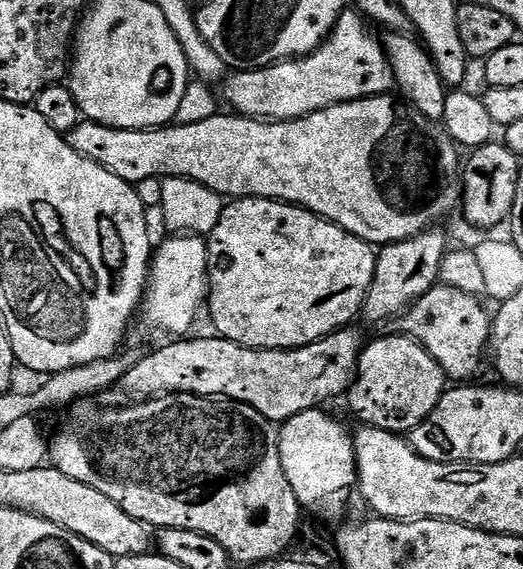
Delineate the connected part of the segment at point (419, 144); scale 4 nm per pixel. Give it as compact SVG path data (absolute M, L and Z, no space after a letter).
M379 96L377 98L361 98L355 102L341 102L332 108L324 108L320 112L312 112L303 118L293 118L287 122L275 122L260 118L247 118L234 112L217 112L210 119L201 120L200 123L192 123L187 126L167 124L153 130L121 130L105 126L99 122L89 120L79 121L78 125L70 131L68 141L80 156L100 164L112 176L120 176L120 180L137 184L149 178L163 180L166 178L186 178L188 181L199 182L212 192L219 194L226 200L239 198L271 198L273 202L288 202L291 206L301 206L303 210L310 210L313 214L326 221L344 228L348 233L355 234L365 242L381 248L389 246L392 242L403 242L417 234L423 234L431 229L441 218L446 218L450 213L459 209L462 201L462 172L464 169L463 159L458 159L460 147L450 138L445 126L434 122L428 116L424 116L419 110L399 100L394 96Z

